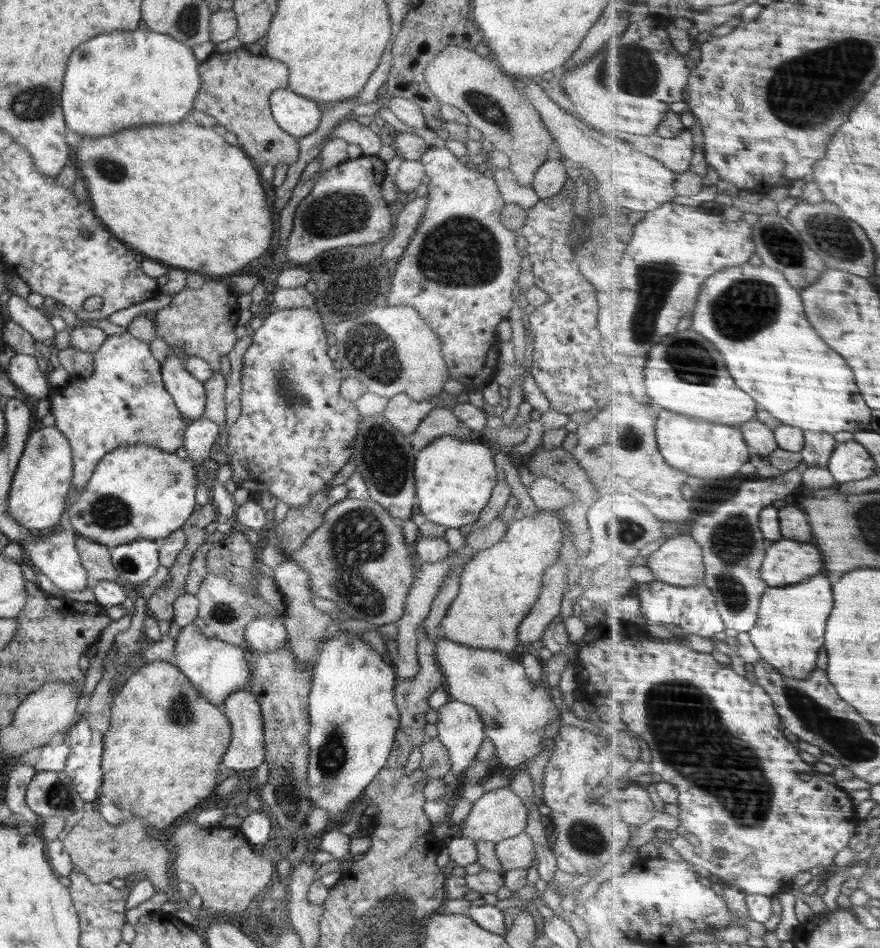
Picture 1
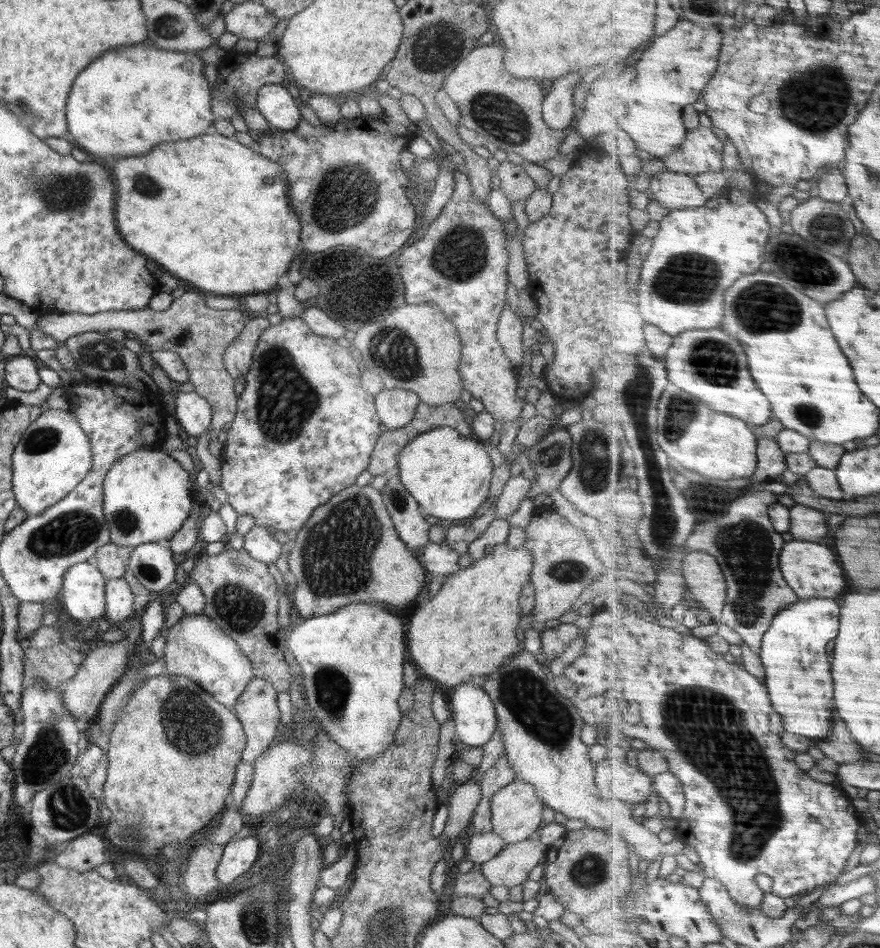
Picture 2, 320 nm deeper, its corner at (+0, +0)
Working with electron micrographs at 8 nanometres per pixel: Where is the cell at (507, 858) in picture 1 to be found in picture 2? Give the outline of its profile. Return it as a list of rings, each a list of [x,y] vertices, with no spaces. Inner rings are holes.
[[[526,839],[516,844],[505,843],[502,850],[481,864],[481,873],[491,886],[518,886],[528,879],[528,873],[551,851],[540,840]]]

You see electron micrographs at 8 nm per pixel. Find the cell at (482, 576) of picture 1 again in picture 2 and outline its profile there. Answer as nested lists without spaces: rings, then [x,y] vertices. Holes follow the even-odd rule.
[[[498,544],[490,546],[484,557],[471,562],[468,568],[443,579],[437,594],[410,614],[408,650],[418,674],[453,690],[455,686],[468,682],[471,676],[496,672],[504,662],[518,654],[522,649],[522,642],[516,637],[521,619],[518,598],[524,584],[530,582],[533,567],[532,555],[524,545],[512,549],[507,544]]]

